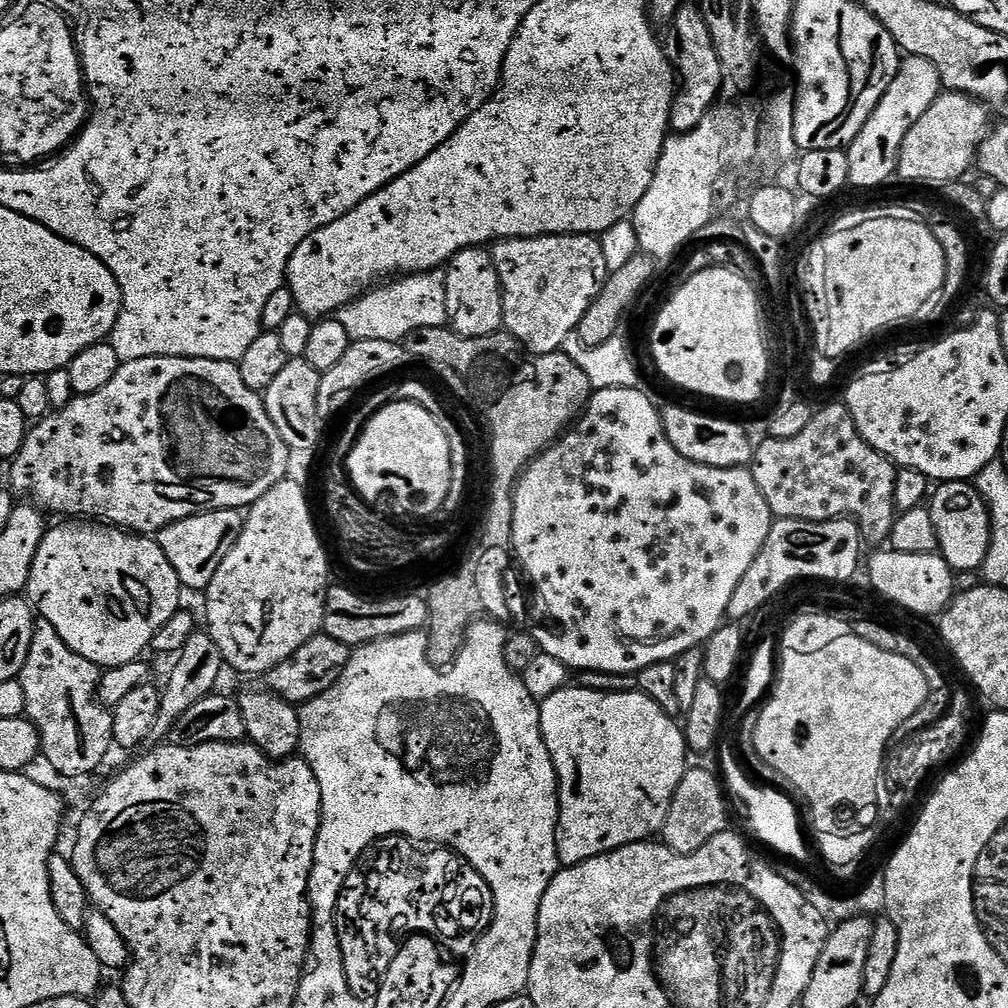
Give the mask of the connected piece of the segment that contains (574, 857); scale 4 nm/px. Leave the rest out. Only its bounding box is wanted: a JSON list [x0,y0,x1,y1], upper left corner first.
[540,686,690,867]

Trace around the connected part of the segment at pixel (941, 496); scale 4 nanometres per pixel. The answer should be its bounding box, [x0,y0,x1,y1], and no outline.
[930,480,992,573]

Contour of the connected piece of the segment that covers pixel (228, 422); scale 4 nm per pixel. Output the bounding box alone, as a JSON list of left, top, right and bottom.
[10,356,290,534]

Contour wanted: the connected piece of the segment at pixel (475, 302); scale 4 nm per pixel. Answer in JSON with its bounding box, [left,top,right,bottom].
[446,247,504,336]

